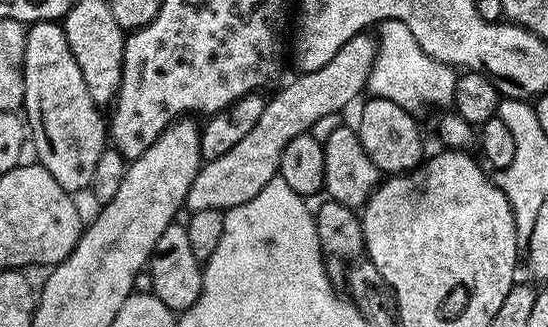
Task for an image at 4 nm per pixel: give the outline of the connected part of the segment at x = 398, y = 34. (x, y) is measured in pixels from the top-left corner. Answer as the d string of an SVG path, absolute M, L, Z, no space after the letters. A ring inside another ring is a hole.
M385 20L378 25L375 61L366 86L372 97L380 96L389 102L397 102L397 106L412 114L419 114L422 108L443 108L446 104L448 107L455 102L456 75L452 65L429 58L429 54L417 46L417 38L409 34L409 26L405 26L405 22Z

